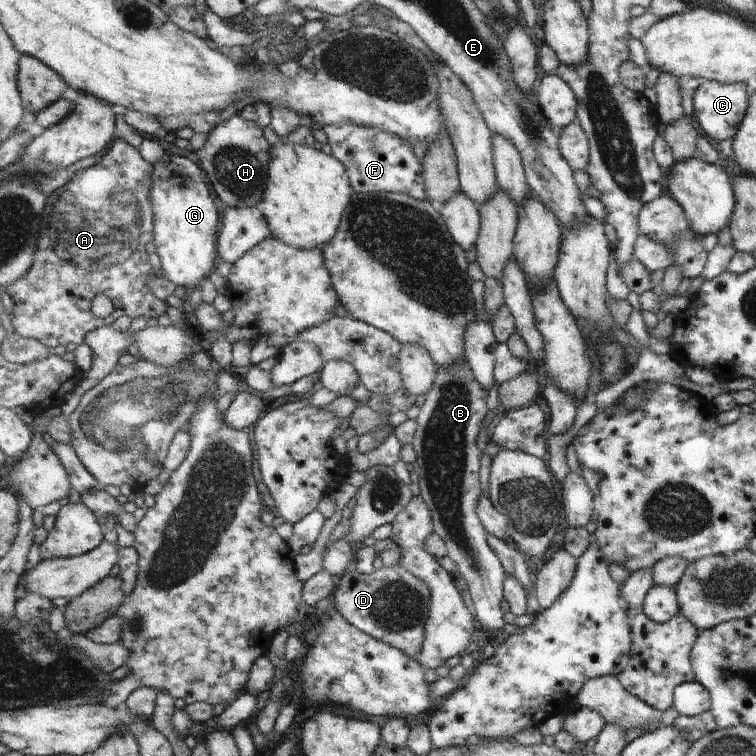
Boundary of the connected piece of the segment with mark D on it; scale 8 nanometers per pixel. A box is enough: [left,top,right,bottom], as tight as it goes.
[333,564,431,659]

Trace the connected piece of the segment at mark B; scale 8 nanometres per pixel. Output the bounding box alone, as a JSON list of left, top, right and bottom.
[412,358,506,636]

